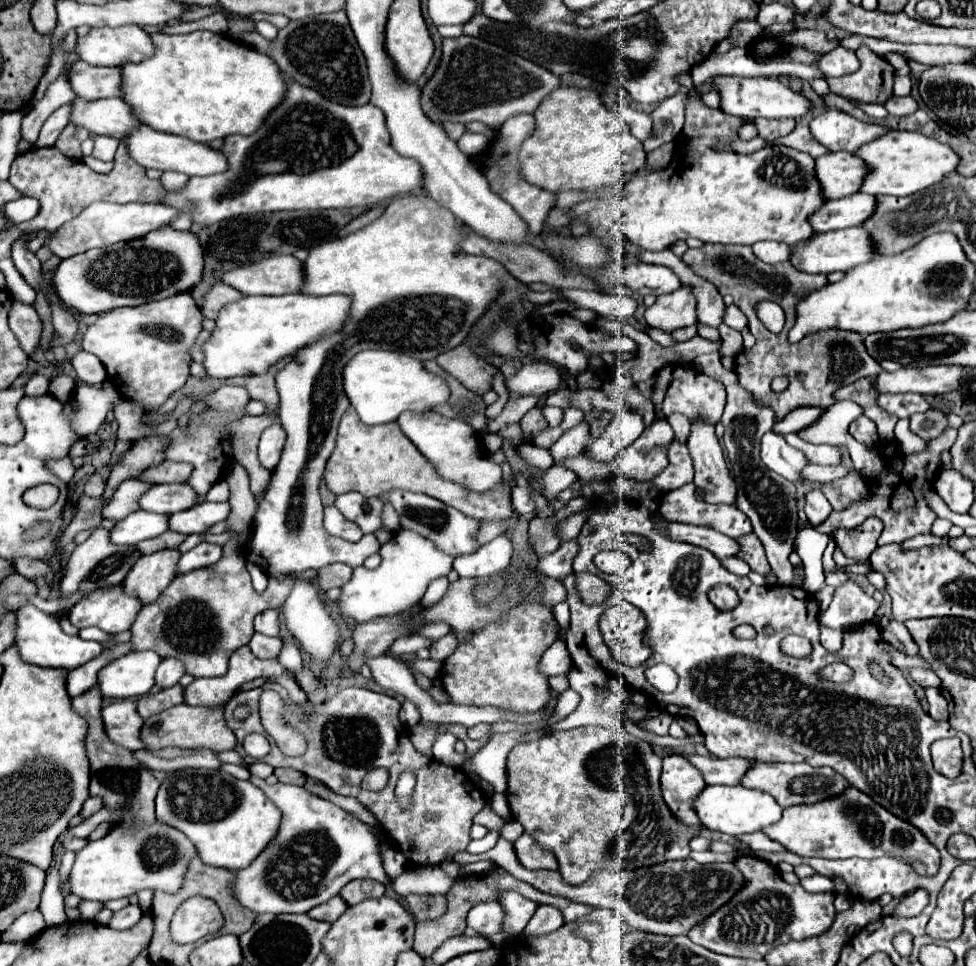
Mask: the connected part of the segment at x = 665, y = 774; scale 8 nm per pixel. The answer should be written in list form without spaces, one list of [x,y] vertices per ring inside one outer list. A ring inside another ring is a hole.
[[[672,754],[666,756],[662,762],[662,776],[660,776],[660,788],[662,788],[662,800],[682,820],[686,826],[698,826],[698,818],[694,810],[690,808],[692,798],[704,788],[702,774],[688,764],[688,760],[682,760],[682,756]]]

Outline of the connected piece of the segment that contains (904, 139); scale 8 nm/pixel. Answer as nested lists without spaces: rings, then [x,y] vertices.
[[[890,130],[886,132],[886,136],[878,136],[878,140],[872,140],[870,144],[864,144],[864,148],[858,148],[854,156],[864,160],[866,164],[866,176],[862,180],[860,192],[874,196],[878,194],[910,196],[940,182],[958,166],[958,154],[952,152],[950,146],[910,130]]]

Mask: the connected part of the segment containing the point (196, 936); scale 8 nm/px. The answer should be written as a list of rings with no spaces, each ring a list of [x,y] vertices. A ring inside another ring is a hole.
[[[192,896],[190,900],[182,902],[176,910],[170,924],[170,932],[178,944],[188,944],[218,932],[222,924],[224,916],[214,904],[214,900]]]

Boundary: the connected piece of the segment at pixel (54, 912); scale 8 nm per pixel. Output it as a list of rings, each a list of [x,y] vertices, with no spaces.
[[[52,866],[50,874],[46,876],[46,886],[42,892],[40,912],[44,914],[46,928],[54,928],[58,924],[68,922],[64,912],[64,896],[58,892],[58,866]]]

